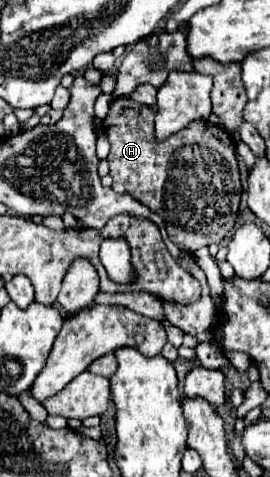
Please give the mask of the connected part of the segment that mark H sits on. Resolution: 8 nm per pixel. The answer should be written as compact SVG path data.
M116 98L104 120L110 140L112 188L130 194L134 200L164 218L168 238L186 252L220 244L234 228L240 206L240 172L232 136L220 126L194 122L186 130L170 136L162 146L154 142L154 112L132 98Z

